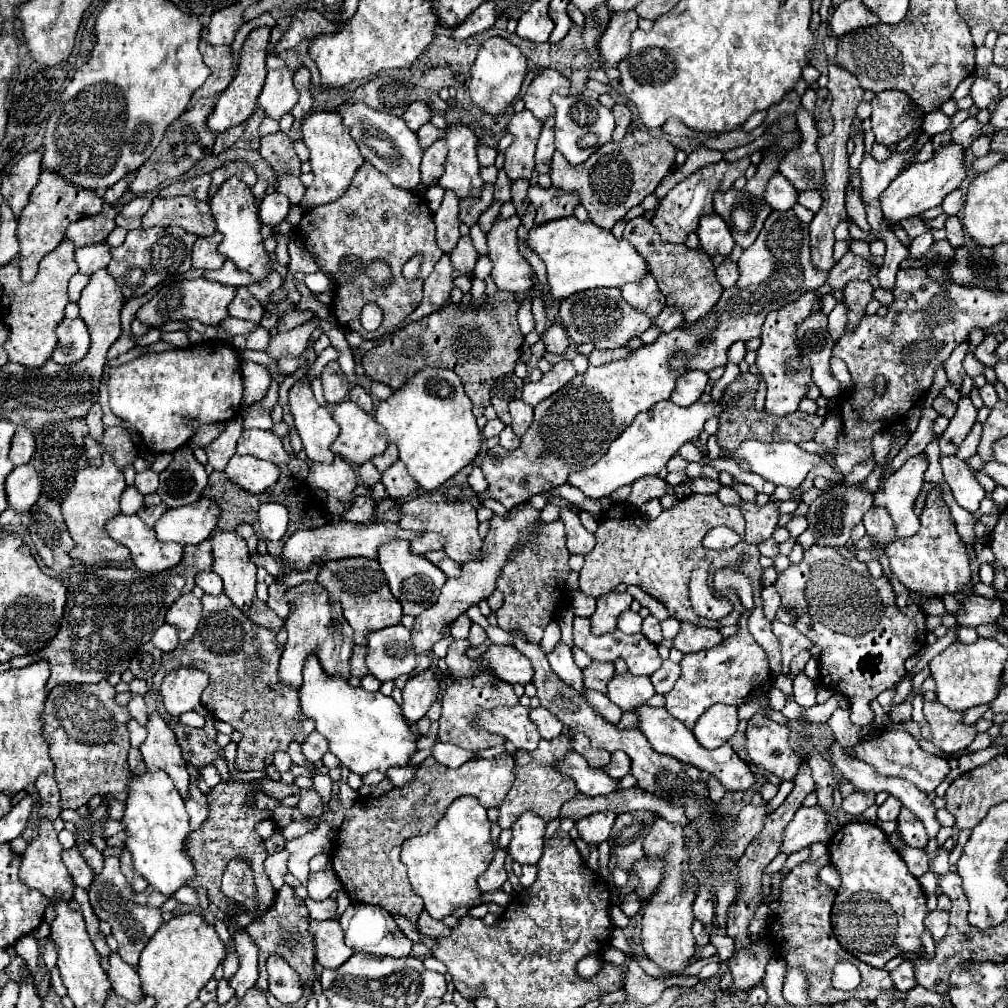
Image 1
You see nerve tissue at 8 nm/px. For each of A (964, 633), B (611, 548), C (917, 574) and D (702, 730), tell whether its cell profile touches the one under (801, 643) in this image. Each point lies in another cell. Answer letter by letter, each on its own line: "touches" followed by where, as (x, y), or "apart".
A: apart
B: touches (780, 646)
C: apart
D: apart

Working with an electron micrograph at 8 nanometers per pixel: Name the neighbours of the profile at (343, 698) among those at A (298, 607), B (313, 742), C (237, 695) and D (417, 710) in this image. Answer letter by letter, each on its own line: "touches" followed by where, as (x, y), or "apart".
A: touches (321, 668)
B: touches (323, 736)
C: touches (303, 713)
D: touches (404, 717)

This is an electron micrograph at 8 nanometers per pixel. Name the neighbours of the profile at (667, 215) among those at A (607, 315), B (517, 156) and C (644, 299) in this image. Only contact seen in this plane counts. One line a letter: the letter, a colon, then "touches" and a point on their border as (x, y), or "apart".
A: apart
B: apart
C: apart

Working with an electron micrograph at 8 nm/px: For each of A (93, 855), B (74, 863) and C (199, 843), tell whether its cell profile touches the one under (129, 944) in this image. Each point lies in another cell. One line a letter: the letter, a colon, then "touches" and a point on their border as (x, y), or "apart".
A: touches (102, 867)
B: touches (91, 883)
C: apart

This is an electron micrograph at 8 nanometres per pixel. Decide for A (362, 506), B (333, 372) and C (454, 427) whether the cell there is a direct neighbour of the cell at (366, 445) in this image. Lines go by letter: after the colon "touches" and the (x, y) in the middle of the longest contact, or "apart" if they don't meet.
A: apart
B: touches (339, 402)
C: touches (381, 426)

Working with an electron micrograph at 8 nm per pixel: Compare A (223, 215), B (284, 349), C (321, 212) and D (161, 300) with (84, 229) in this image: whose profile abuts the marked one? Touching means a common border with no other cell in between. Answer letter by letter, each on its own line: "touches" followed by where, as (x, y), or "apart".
A: apart
B: apart
C: apart
D: apart

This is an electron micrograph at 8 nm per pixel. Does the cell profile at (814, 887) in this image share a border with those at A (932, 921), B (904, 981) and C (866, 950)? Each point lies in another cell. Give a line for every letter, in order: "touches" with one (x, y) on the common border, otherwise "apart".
A: apart
B: touches (890, 980)
C: touches (843, 946)

